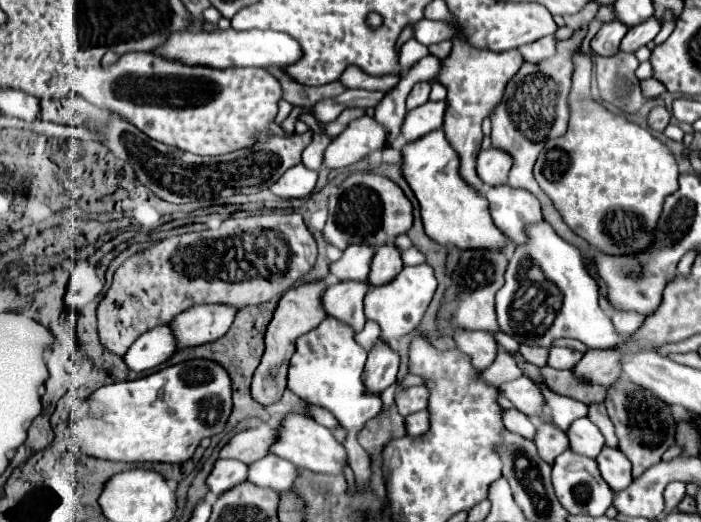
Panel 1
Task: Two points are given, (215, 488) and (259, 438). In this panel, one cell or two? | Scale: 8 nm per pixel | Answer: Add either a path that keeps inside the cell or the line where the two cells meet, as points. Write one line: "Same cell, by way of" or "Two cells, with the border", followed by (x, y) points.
Two cells, with the border (219, 459), (233, 459), (248, 465)

